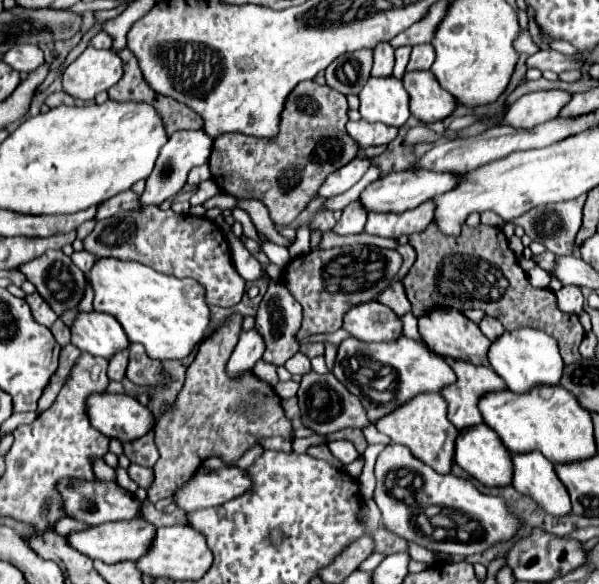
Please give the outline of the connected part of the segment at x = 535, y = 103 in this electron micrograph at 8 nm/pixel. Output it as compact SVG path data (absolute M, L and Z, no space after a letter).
M542 90L530 92L518 98L500 124L512 128L534 128L542 122L554 120L562 110L564 102L568 102L570 94L564 90Z

